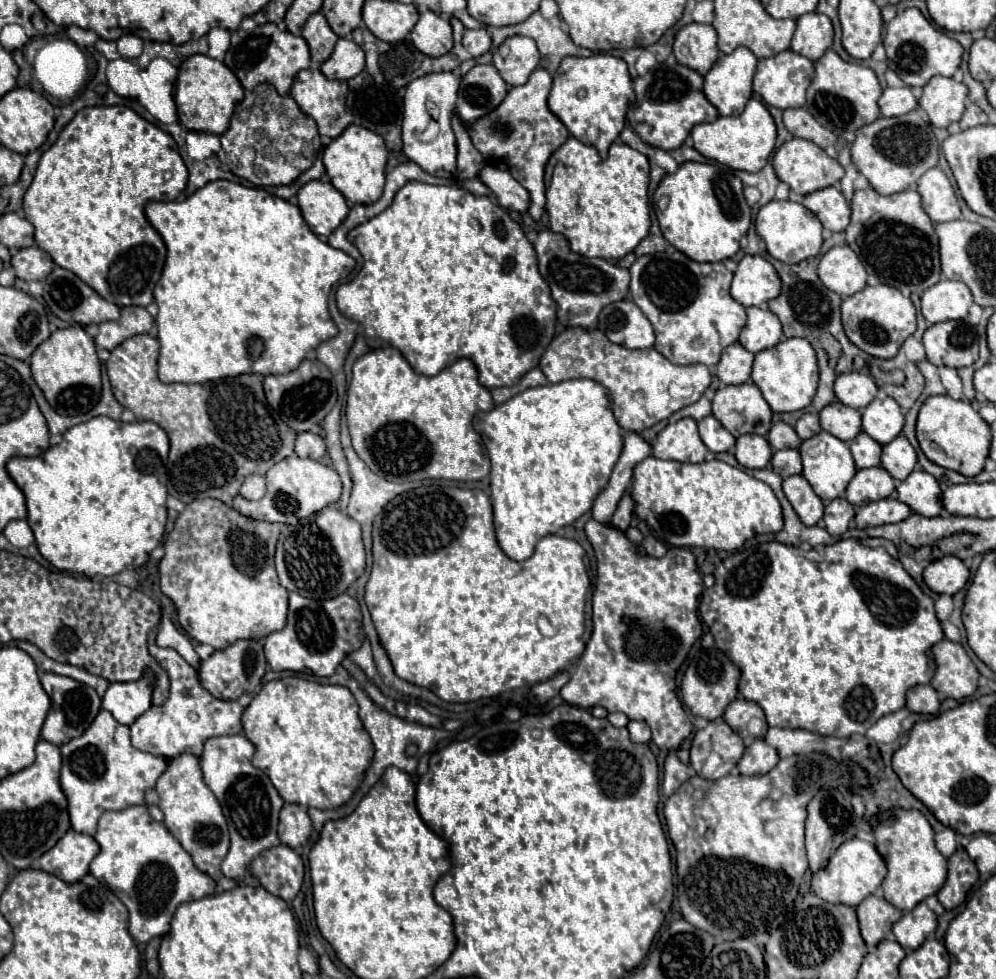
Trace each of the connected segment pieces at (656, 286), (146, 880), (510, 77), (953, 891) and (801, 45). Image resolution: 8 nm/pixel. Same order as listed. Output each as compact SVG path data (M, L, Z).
M669 246L661 254L641 256L631 266L631 300L641 308L647 320L653 324L655 330L655 348L673 364L705 364L717 366L723 348L733 344L739 338L741 328L747 322L745 306L735 302L729 294L729 286L733 280L733 272L725 268L723 262L715 264L701 264L685 256L683 252Z
M145 806L105 812L99 818L95 840L99 842L101 852L91 862L91 874L99 882L105 882L127 906L131 914L129 934L137 942L149 942L155 936L167 934L169 922L179 904L215 892L215 880L193 864L179 840L163 822L155 822Z
M527 36L507 38L493 54L493 64L509 86L521 86L539 66L539 50L535 40Z
M959 848L951 858L949 858L949 874L945 886L939 890L937 898L939 902L947 908L953 910L959 904L965 902L969 890L973 884L979 880L979 872L975 868L975 862L969 858L969 854Z
M811 12L797 18L797 30L791 42L791 50L809 58L819 60L833 44L833 24L825 14Z

